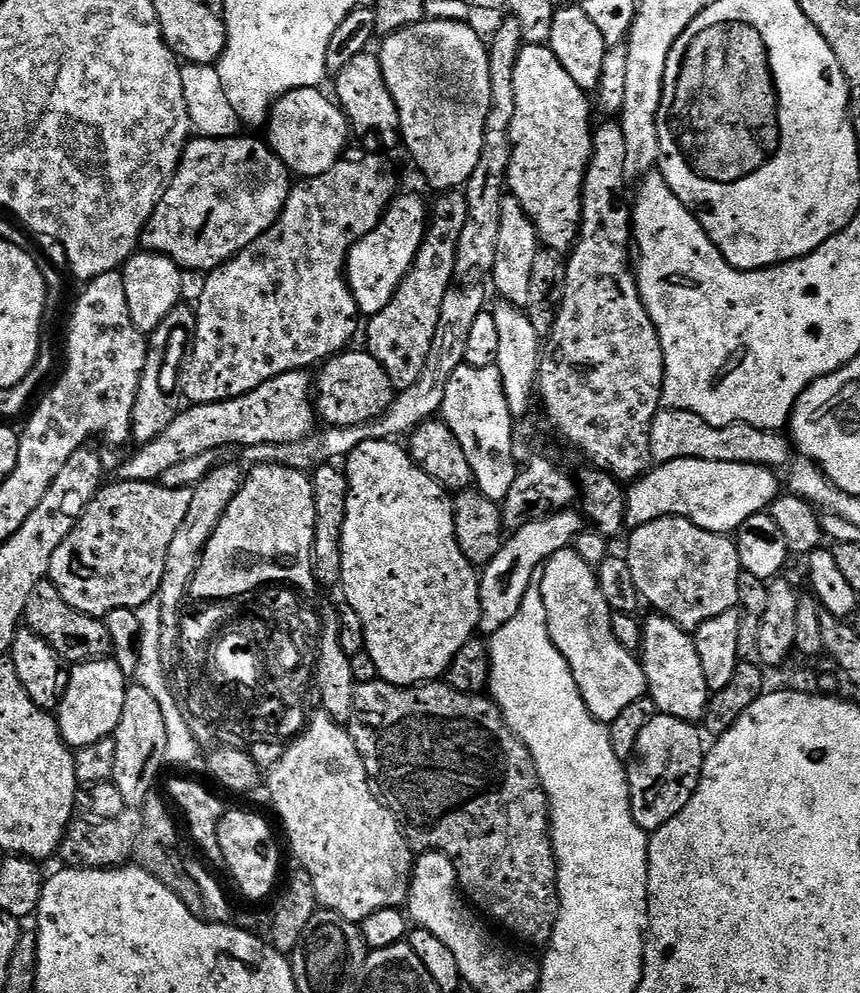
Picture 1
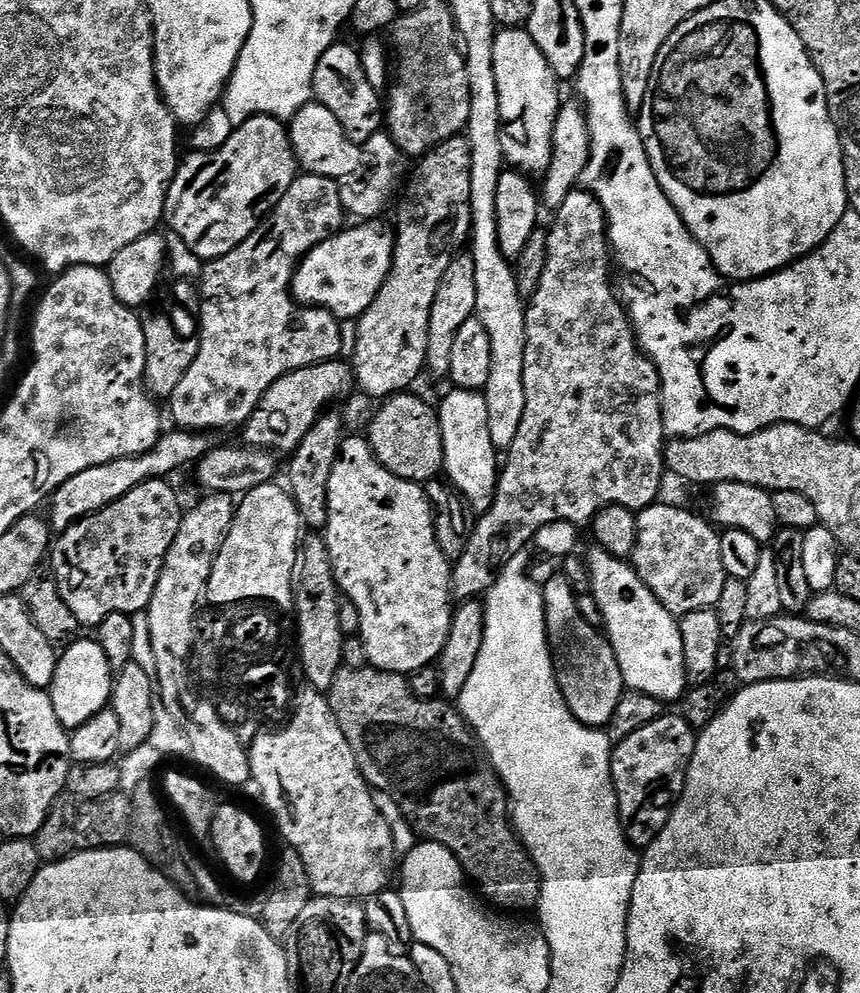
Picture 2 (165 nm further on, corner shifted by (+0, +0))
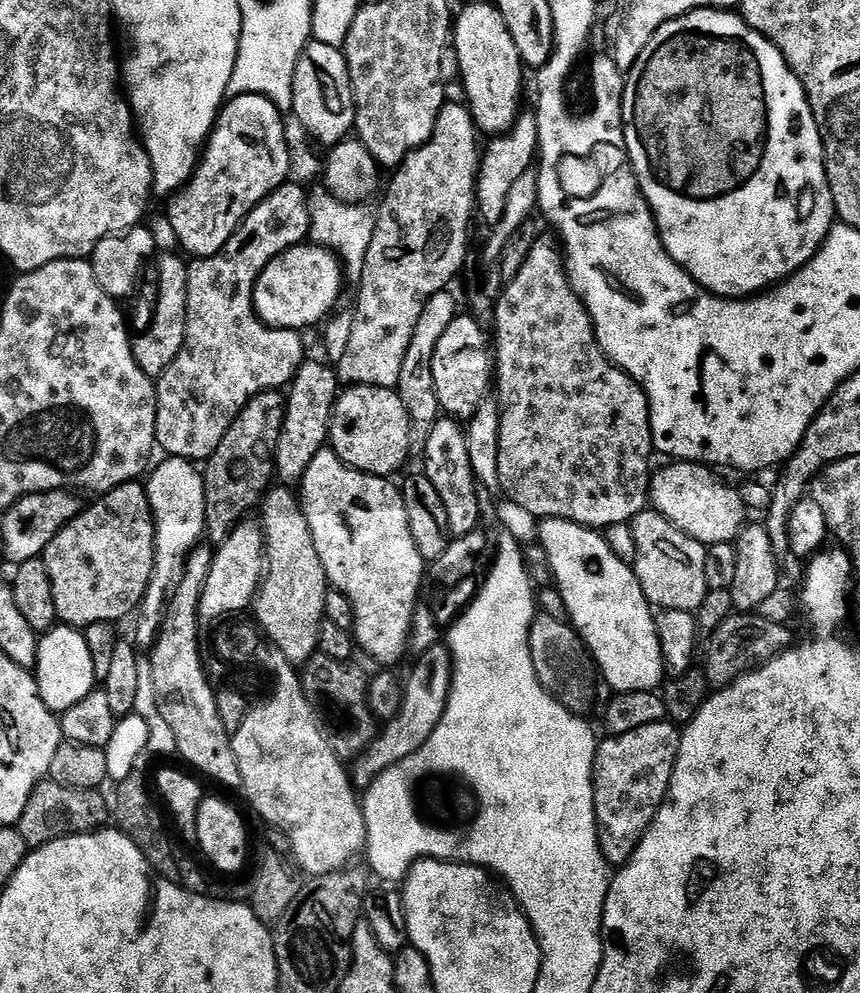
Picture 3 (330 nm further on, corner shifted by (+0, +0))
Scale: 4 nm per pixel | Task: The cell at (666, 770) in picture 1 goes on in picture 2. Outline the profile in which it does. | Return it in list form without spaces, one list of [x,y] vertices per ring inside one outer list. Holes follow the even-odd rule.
[[[665,714],[654,722],[634,730],[626,739],[619,741],[612,750],[612,788],[614,789],[614,807],[620,817],[620,826],[629,845],[637,850],[649,848],[666,826],[669,811],[677,799],[684,774],[688,771],[688,762],[696,749],[697,733],[679,714]]]

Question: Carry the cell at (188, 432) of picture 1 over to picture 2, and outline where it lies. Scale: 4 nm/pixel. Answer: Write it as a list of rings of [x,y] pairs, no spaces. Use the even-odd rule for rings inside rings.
[[[165,431],[161,435],[160,441],[142,454],[102,462],[102,466],[90,466],[86,470],[82,470],[82,474],[74,474],[66,482],[62,482],[62,486],[58,486],[50,497],[50,505],[52,504],[51,527],[57,533],[62,533],[77,520],[93,516],[98,510],[118,502],[118,498],[130,494],[130,490],[134,490],[134,486],[147,480],[163,480],[171,477],[171,472],[176,472],[179,468],[186,467],[187,464],[195,465],[218,444],[218,440],[214,438],[215,435],[207,432],[171,431]]]

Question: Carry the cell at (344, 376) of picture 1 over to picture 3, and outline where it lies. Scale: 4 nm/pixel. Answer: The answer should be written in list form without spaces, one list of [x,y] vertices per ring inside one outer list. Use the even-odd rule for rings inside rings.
[[[279,391],[263,392],[256,396],[240,417],[235,420],[220,443],[218,450],[206,462],[206,487],[210,519],[206,529],[207,539],[219,546],[245,519],[247,512],[261,507],[262,494],[269,491],[274,480],[274,449],[276,438],[284,426],[285,401]]]

